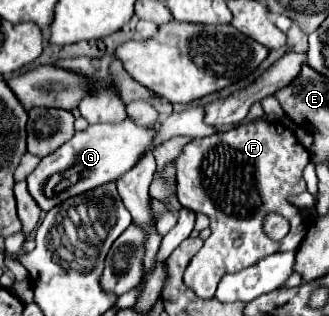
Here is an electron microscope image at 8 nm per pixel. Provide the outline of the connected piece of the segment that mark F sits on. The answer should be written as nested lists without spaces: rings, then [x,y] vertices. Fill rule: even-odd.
[[[257,122],[233,128],[223,134],[213,134],[207,138],[193,138],[183,152],[177,156],[177,198],[183,208],[201,212],[209,216],[211,220],[211,236],[205,240],[205,246],[191,258],[187,270],[185,270],[185,284],[199,296],[199,298],[213,298],[219,280],[225,274],[239,272],[257,260],[261,260],[267,254],[279,252],[279,250],[293,250],[301,244],[303,236],[307,234],[305,218],[301,214],[301,208],[291,204],[289,198],[299,196],[307,190],[307,184],[303,180],[303,168],[309,162],[309,152],[301,142],[297,142],[295,134],[285,128],[281,122]],[[267,214],[281,214],[289,220],[291,230],[287,238],[281,242],[271,240],[263,232],[263,222]]]

